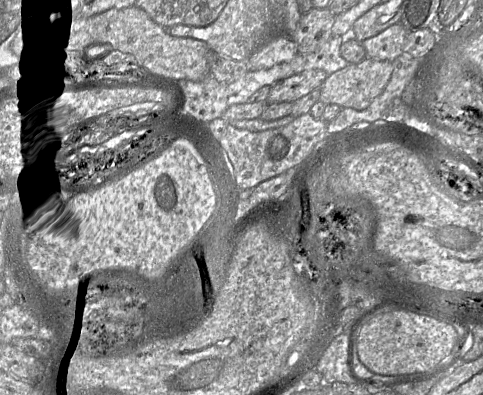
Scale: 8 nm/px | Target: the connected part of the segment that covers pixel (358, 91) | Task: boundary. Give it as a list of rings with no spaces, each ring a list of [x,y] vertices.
[[[365,58],[357,64],[349,63],[346,67],[327,76],[320,87],[320,101],[336,104],[342,108],[366,109],[385,89],[393,72],[391,61]]]

